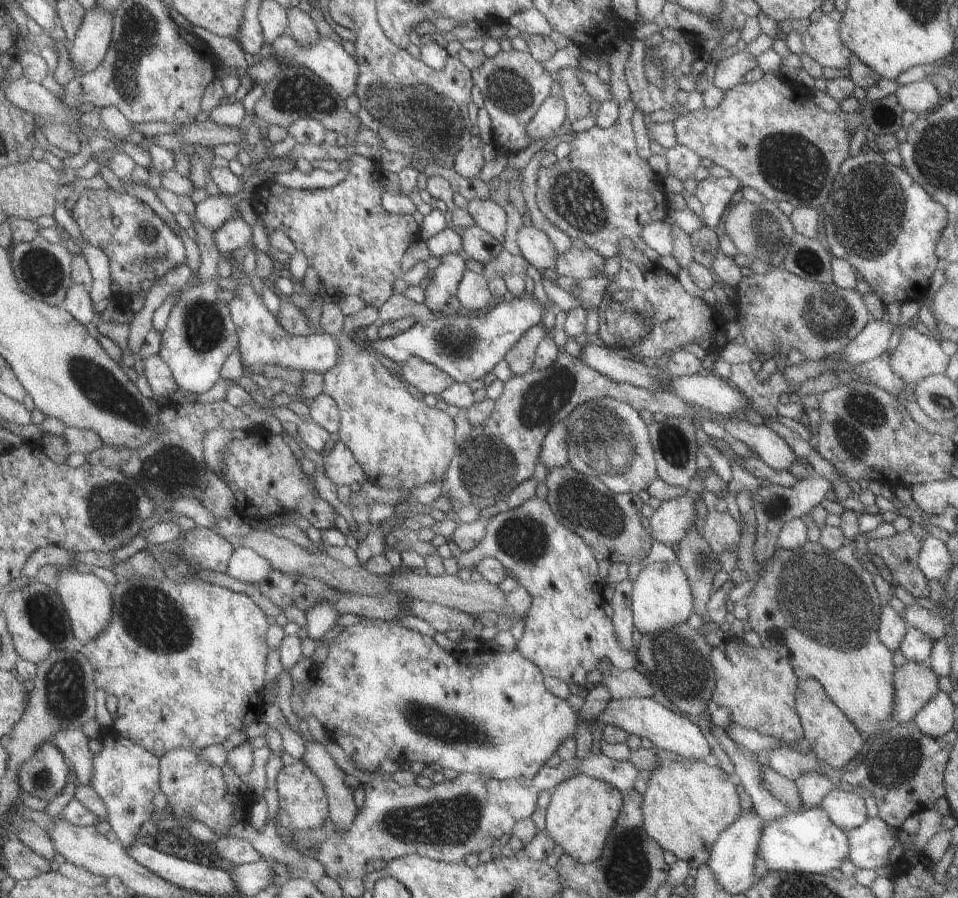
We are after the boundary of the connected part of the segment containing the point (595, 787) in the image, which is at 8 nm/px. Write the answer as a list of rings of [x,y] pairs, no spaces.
[[[577,774],[558,784],[551,792],[551,801],[545,812],[545,830],[575,861],[593,863],[603,855],[622,807],[623,794],[615,786]]]

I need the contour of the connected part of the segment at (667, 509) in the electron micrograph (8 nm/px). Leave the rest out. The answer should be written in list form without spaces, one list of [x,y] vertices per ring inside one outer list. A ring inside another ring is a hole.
[[[689,495],[660,503],[660,507],[649,518],[648,528],[654,543],[671,546],[681,541],[696,520],[695,501]]]

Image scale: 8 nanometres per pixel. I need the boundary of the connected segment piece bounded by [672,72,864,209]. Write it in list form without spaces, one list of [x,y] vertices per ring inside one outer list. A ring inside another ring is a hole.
[[[765,72],[760,80],[753,83],[742,82],[735,87],[729,88],[724,95],[724,99],[720,102],[719,106],[714,109],[708,107],[700,107],[695,111],[687,111],[683,114],[677,115],[672,118],[673,125],[675,126],[675,135],[678,145],[684,145],[691,148],[696,154],[699,154],[702,158],[707,158],[726,168],[732,176],[739,180],[742,187],[750,186],[755,188],[769,201],[780,202],[786,200],[790,202],[794,207],[806,207],[809,209],[816,209],[820,205],[823,205],[830,194],[836,173],[840,168],[840,165],[850,156],[848,149],[850,148],[850,139],[855,134],[855,130],[861,124],[864,124],[864,120],[860,113],[847,113],[838,109],[838,112],[826,112],[822,108],[818,107],[813,101],[813,90],[809,87],[803,86],[796,82],[788,82],[788,80],[782,78],[775,72]]]

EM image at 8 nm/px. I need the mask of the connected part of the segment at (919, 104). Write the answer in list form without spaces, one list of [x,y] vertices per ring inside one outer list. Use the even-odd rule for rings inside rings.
[[[922,80],[900,86],[895,90],[896,98],[902,108],[910,112],[929,112],[938,106],[940,93],[936,85],[929,81]]]

